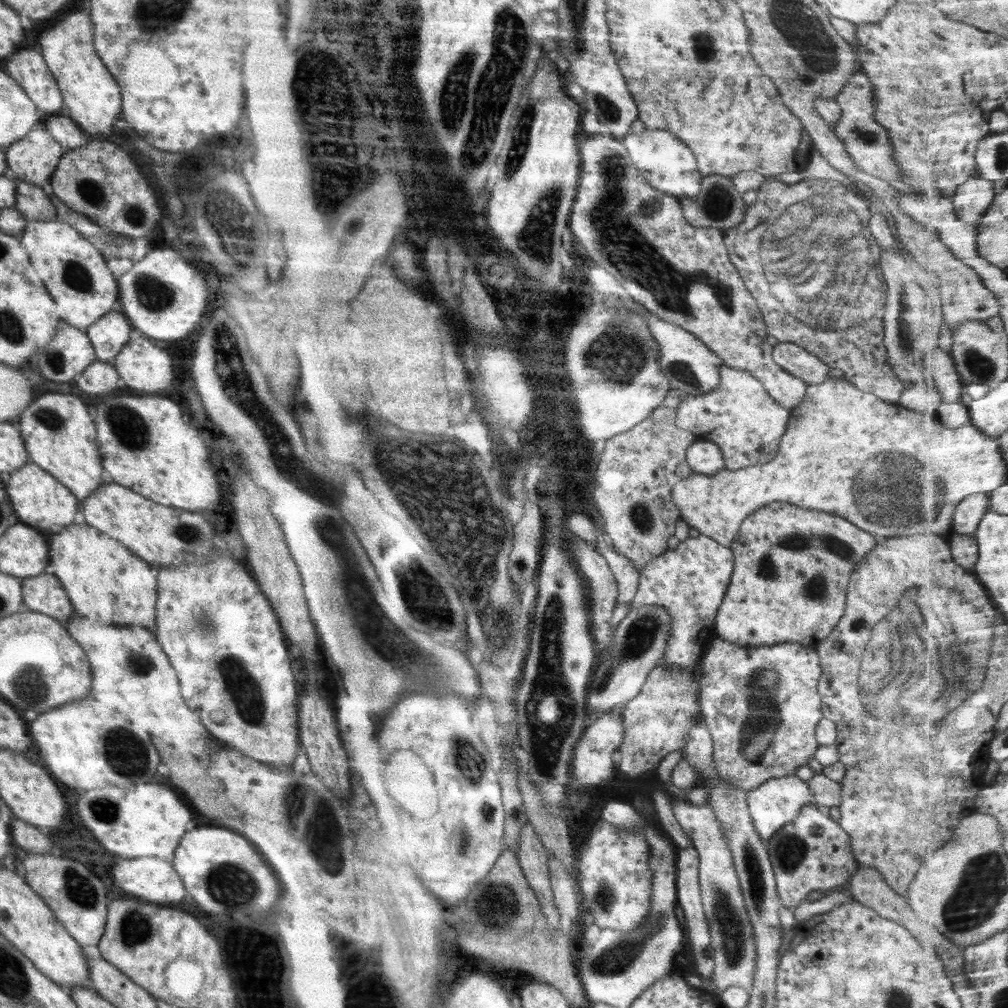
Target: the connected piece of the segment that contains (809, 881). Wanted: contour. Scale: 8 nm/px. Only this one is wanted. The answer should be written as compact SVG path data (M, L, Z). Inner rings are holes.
M814 804L804 805L793 822L776 831L765 845L775 874L779 899L782 905L791 910L805 900L810 892L816 892L816 890L826 892L848 883L859 868L849 845L848 833L833 819L818 811Z

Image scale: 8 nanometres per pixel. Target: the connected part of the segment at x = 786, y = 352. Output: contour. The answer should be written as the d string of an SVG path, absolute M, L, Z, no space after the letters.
M776 344L773 346L773 359L778 366L806 381L806 384L820 384L829 378L829 366L797 344Z

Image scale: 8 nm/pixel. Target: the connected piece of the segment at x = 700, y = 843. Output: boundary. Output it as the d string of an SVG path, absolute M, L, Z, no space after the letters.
M674 798L673 813L682 830L690 837L692 847L699 854L699 885L703 911L710 929L711 945L715 967L712 982L718 994L726 992L728 987L740 986L748 993L753 984L757 948L754 930L744 904L740 881L736 874L733 858L723 837L720 823L716 820L712 807L686 804Z

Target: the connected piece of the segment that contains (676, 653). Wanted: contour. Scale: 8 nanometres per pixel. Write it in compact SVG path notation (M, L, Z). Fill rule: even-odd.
M699 534L680 541L677 548L668 548L639 572L639 585L630 609L643 604L661 606L669 614L667 647L661 663L688 669L701 663L705 648L715 632L715 616L726 594L733 573L734 555L731 547L709 536Z

